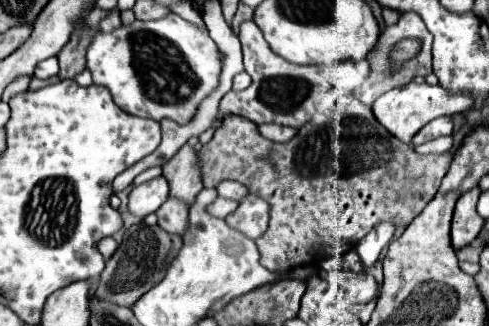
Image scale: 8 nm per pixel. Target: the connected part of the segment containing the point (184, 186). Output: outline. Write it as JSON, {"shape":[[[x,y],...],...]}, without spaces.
{"shape":[[[185,144],[167,162],[167,168],[163,168],[163,176],[167,178],[169,188],[171,188],[169,196],[181,198],[181,200],[193,204],[195,196],[203,190],[197,150],[193,146],[189,146],[189,144]]]}

